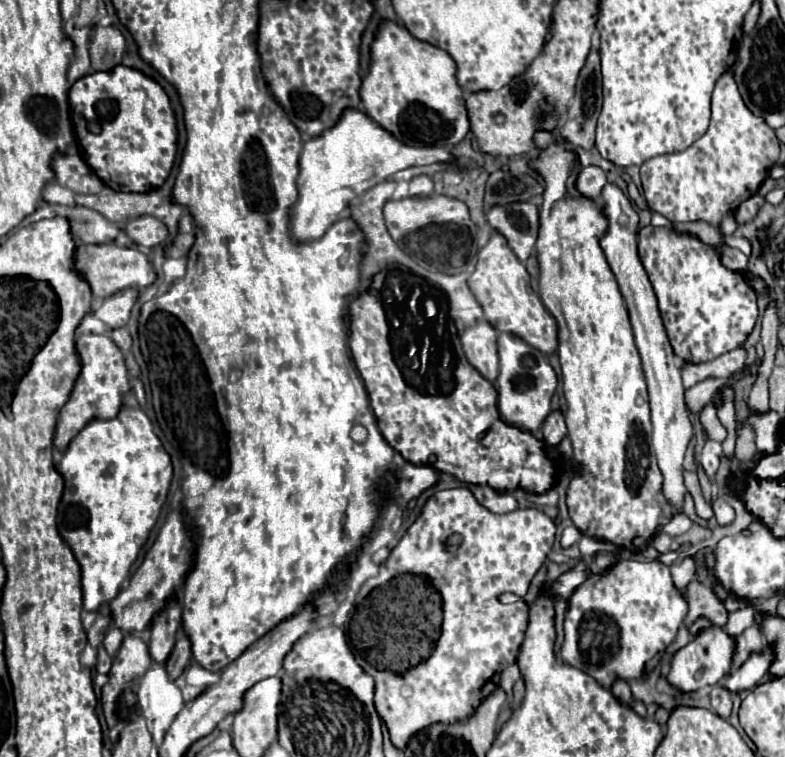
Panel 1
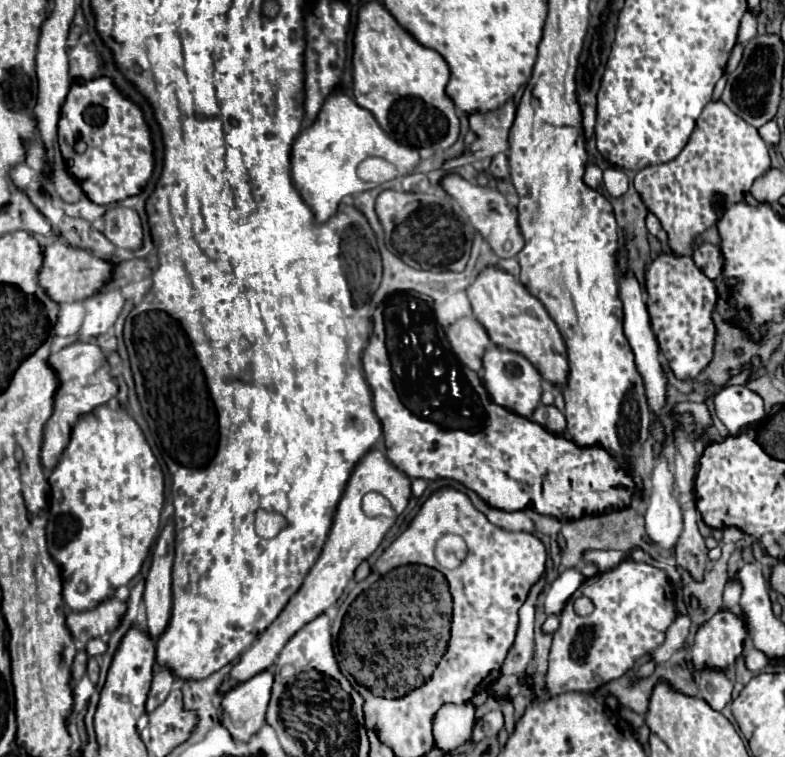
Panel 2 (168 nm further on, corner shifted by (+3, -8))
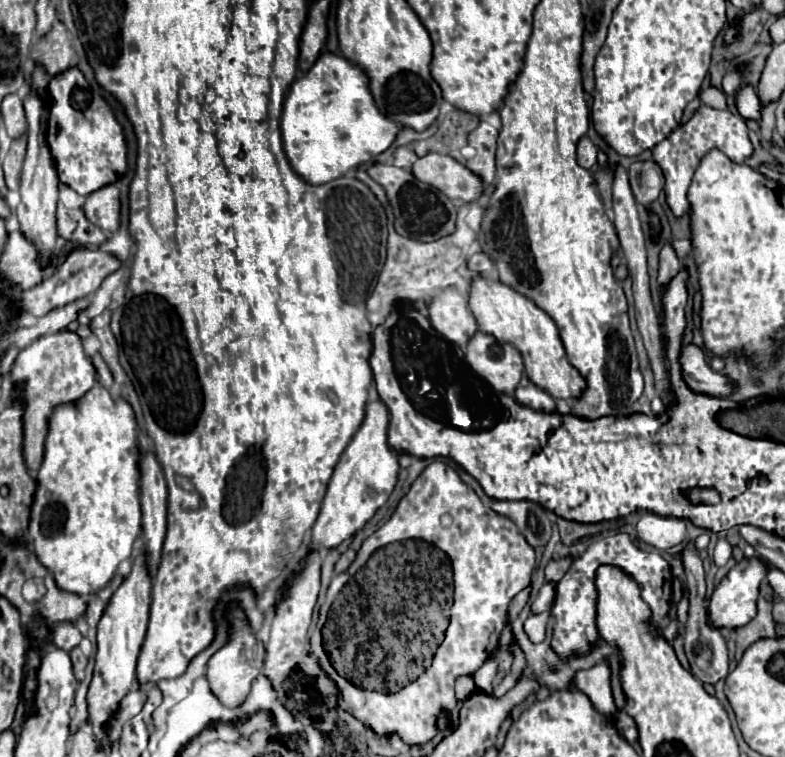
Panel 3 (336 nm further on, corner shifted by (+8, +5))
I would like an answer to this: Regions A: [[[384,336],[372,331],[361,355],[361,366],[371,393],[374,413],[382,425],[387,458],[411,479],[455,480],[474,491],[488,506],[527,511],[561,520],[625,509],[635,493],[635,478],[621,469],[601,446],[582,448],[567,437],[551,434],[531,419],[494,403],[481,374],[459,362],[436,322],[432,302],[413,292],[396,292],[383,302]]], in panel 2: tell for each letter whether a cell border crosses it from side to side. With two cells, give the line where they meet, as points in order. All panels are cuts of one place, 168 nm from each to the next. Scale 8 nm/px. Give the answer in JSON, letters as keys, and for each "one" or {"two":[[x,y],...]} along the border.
{"A":"one"}

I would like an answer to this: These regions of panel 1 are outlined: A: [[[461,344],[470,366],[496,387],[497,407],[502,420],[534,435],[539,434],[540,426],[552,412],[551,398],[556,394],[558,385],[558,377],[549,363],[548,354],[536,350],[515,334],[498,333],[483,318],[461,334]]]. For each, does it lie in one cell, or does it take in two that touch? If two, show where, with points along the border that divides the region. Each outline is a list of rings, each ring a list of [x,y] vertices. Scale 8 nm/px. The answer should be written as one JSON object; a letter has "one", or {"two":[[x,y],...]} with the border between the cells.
{"A":{"two":[[498,333],[496,336],[498,362],[495,385]]}}

